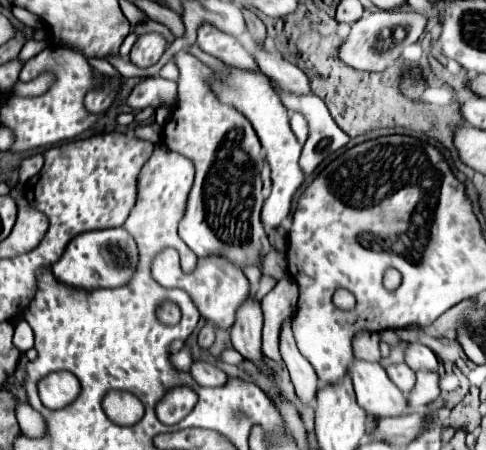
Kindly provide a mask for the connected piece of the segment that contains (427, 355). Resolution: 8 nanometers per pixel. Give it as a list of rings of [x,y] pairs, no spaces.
[[[410,343],[406,351],[406,363],[412,371],[438,371],[436,355],[420,343]]]

